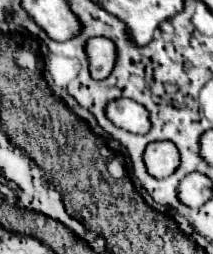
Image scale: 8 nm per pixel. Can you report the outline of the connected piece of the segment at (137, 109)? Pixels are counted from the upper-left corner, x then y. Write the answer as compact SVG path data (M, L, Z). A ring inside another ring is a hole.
M117 98L111 100L105 106L105 116L117 126L123 128L127 132L135 132L135 134L147 134L151 124L149 124L149 112L145 110L145 106L141 106L139 102L133 102L129 98Z

